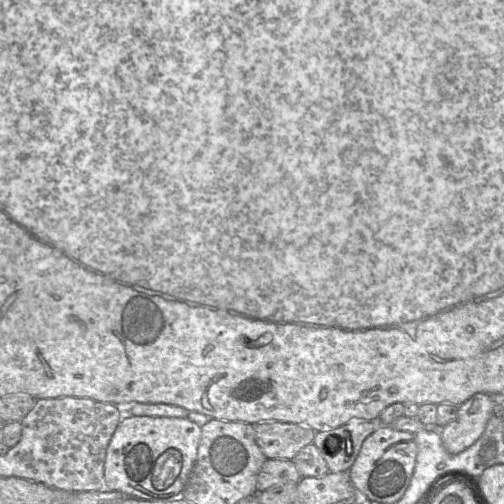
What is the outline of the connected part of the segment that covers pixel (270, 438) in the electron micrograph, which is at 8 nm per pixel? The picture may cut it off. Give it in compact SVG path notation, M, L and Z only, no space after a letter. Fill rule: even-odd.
M266 421L253 426L257 444L267 459L292 460L304 446L312 443L316 433L312 428L297 423Z

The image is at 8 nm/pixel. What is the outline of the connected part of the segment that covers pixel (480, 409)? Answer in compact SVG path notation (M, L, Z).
M476 393L458 406L457 416L444 427L437 427L450 454L458 454L474 444L484 432L495 404L495 397Z

